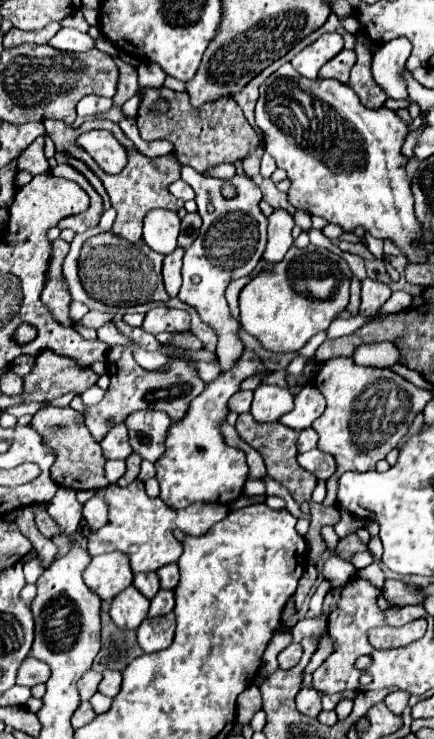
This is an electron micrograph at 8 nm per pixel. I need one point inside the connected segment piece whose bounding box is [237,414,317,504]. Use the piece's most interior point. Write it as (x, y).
(276, 442)

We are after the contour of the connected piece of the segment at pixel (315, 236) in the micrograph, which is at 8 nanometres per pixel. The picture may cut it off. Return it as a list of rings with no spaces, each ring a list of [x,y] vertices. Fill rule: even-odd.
[[[311,228],[308,232],[308,235],[310,243],[312,243],[313,245],[327,248],[328,250],[331,250],[331,252],[339,254],[339,256],[342,255],[342,251],[339,249],[338,245],[333,244],[331,240],[323,235],[322,231]]]

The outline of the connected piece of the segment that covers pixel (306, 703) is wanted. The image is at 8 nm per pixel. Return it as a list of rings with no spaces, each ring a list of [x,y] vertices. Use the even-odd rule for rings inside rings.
[[[301,686],[301,692],[297,694],[295,702],[297,702],[297,710],[309,718],[317,718],[317,714],[321,712],[321,694],[313,692],[313,688]]]

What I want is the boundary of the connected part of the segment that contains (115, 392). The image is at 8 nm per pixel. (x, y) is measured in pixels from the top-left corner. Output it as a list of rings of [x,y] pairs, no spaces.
[[[123,320],[115,322],[117,330],[121,334],[125,334],[133,346],[137,348],[145,348],[145,350],[159,350],[163,352],[165,356],[169,356],[169,362],[167,362],[167,370],[165,372],[149,372],[145,368],[141,368],[135,358],[133,358],[133,350],[129,346],[113,346],[109,352],[107,352],[107,358],[105,358],[105,364],[107,364],[107,374],[111,378],[111,384],[107,388],[107,394],[105,398],[87,408],[87,414],[85,414],[85,426],[89,428],[91,436],[99,442],[113,426],[121,424],[131,412],[135,410],[163,410],[171,416],[171,420],[179,420],[185,416],[191,400],[203,392],[205,388],[205,382],[199,378],[197,370],[195,370],[195,360],[187,360],[187,358],[181,358],[181,356],[175,356],[175,354],[181,354],[181,352],[187,352],[185,348],[179,348],[179,346],[167,346],[167,344],[161,344],[153,334],[147,334],[143,328],[133,328],[129,324],[125,324]]]

